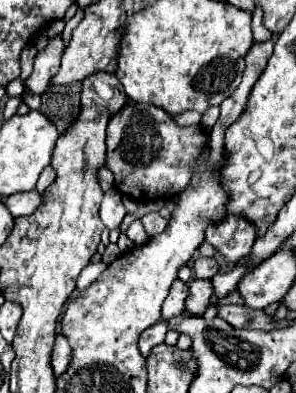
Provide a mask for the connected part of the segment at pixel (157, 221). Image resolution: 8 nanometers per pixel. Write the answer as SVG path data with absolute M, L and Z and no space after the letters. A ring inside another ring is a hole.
M148 213L148 215L142 217L142 223L144 223L144 229L148 231L148 235L154 237L154 235L160 235L166 229L168 221L160 213Z

